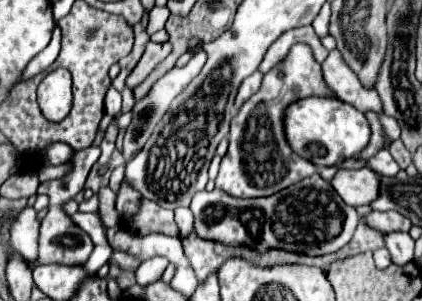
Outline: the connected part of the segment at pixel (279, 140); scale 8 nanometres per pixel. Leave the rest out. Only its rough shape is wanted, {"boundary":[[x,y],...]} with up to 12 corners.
{"boundary":[[309,44],[287,58],[231,120],[215,186],[279,192],[317,168],[285,136],[285,110],[325,84]]}

